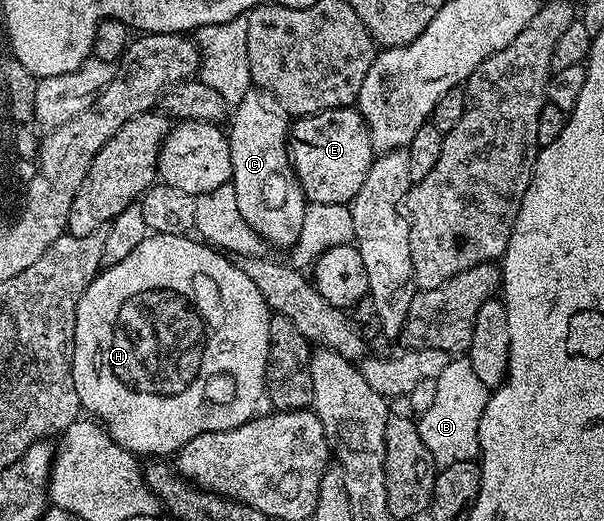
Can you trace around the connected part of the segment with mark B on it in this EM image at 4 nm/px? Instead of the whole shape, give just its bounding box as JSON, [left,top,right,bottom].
[418,356,488,468]

